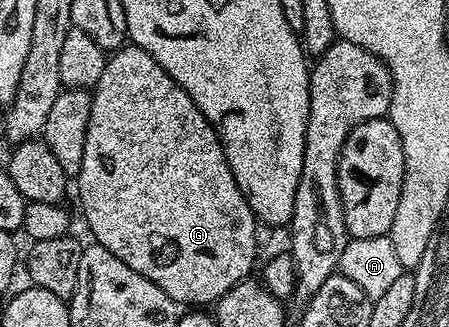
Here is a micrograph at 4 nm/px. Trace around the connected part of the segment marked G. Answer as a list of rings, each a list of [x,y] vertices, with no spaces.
[[[124,45],[108,58],[101,77],[95,83],[91,91],[91,112],[89,113],[89,125],[85,133],[85,157],[81,157],[81,169],[77,176],[79,182],[79,203],[83,206],[83,219],[87,227],[92,231],[94,242],[100,243],[113,257],[121,257],[129,269],[137,269],[141,277],[149,277],[153,285],[157,285],[177,305],[214,305],[223,294],[233,289],[235,285],[252,274],[255,267],[255,227],[257,220],[254,213],[249,209],[237,181],[227,164],[227,158],[223,152],[223,146],[219,135],[214,127],[193,105],[193,97],[169,77],[145,49],[134,45]]]

